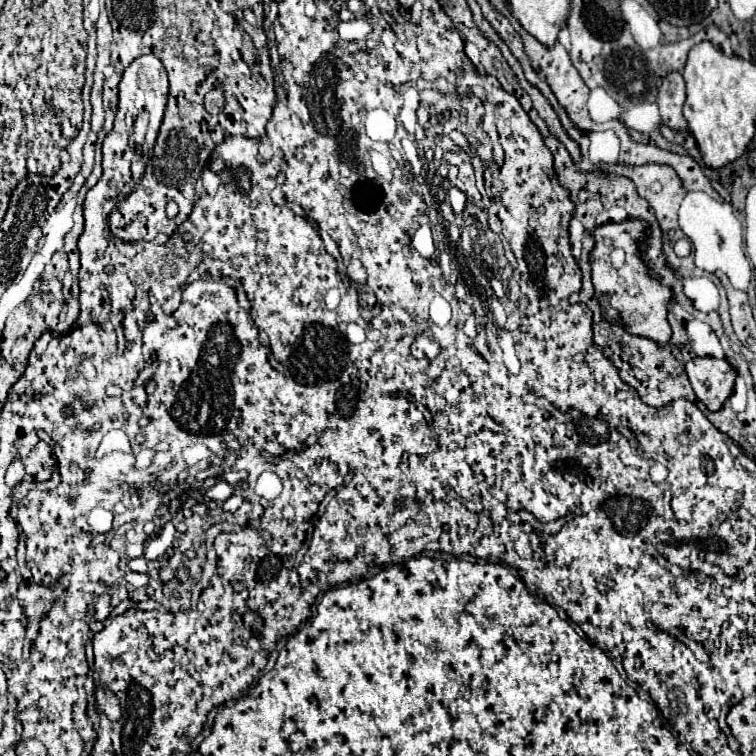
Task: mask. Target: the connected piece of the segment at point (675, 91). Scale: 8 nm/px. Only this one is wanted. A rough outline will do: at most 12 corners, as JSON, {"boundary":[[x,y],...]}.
{"boundary":[[673,71],[659,87],[657,105],[667,127],[687,129],[683,75]]}

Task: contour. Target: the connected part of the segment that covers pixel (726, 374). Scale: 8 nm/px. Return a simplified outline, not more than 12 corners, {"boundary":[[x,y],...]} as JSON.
{"boundary":[[695,357],[687,375],[709,411],[733,391],[735,369],[725,359]]}

